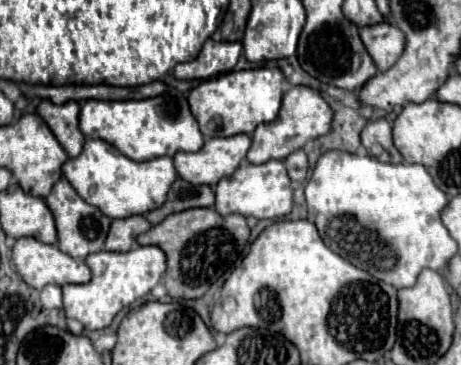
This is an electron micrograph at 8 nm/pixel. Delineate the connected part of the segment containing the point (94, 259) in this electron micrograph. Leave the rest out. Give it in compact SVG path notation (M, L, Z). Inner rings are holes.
M134 246L128 252L108 252L100 250L86 258L92 270L92 280L88 284L62 286L62 304L66 318L82 322L86 330L102 330L110 326L112 318L134 300L146 296L162 278L166 270L166 256L158 246Z

